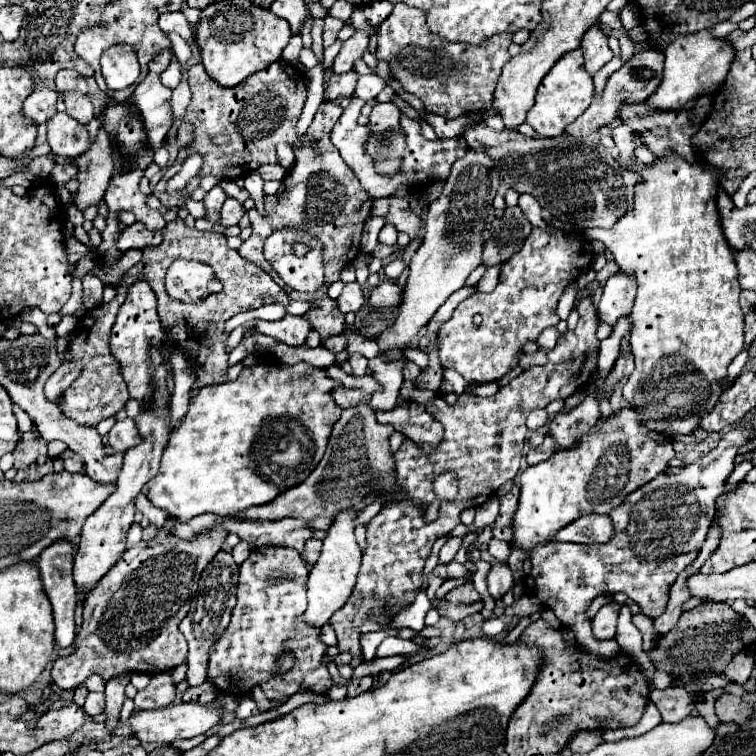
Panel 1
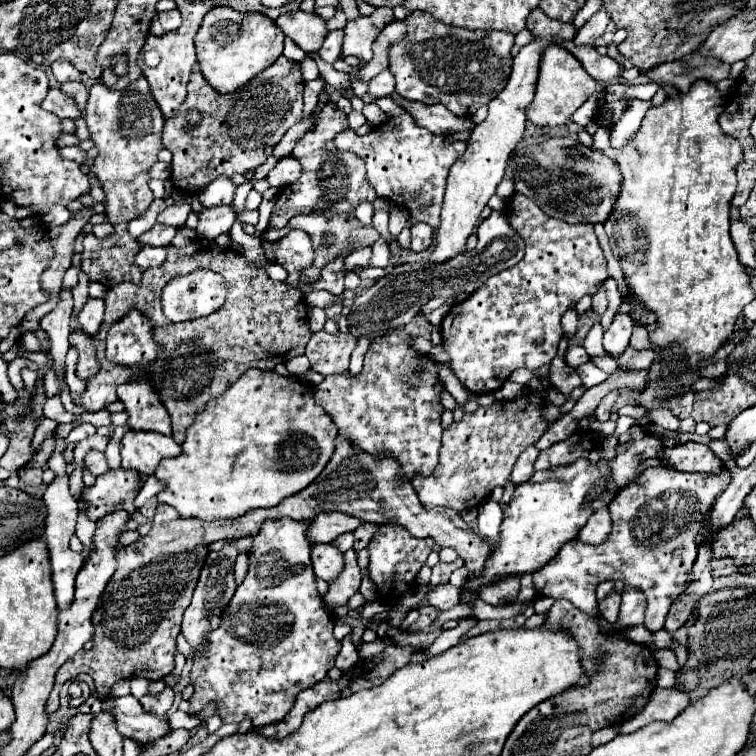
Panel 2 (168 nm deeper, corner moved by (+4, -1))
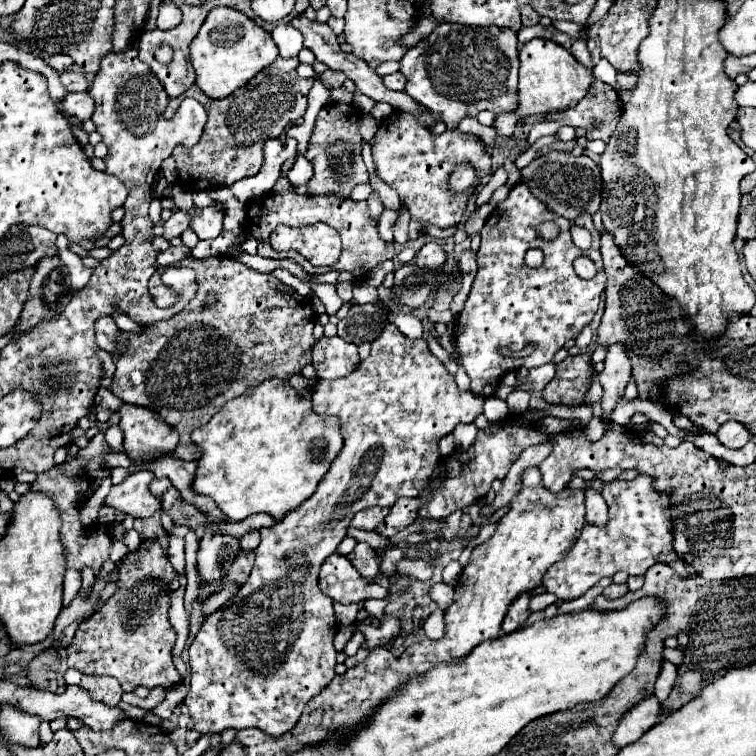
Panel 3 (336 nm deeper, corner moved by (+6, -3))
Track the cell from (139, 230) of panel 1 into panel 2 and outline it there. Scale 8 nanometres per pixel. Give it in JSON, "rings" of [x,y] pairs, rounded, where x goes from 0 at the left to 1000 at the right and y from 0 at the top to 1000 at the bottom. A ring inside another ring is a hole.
{"rings":[[[206,295],[201,306],[190,308],[183,319],[185,324],[204,324],[204,327],[217,327],[222,321],[228,321],[230,311],[235,308],[235,300],[228,300],[228,298],[214,298],[214,295]]]}

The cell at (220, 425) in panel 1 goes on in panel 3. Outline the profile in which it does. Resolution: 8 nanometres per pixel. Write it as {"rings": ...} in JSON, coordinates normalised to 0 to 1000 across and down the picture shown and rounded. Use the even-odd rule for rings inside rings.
{"rings":[[[373,501],[347,504],[344,509],[325,515],[317,525],[304,528],[272,562],[254,570],[254,583],[265,602],[259,607],[262,620],[254,636],[254,652],[283,660],[302,689],[320,689],[344,676],[357,679],[370,689],[381,676],[413,657],[421,639],[434,626],[437,612],[452,594],[450,557],[444,552],[418,549],[413,544],[410,515],[392,517]]]}

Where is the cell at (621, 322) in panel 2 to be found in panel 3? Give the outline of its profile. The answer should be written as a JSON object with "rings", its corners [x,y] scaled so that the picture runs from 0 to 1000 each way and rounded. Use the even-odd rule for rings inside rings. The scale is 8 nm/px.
{"rings":[[[807,456],[802,462],[802,475],[799,475],[799,488],[796,493],[788,496],[791,507],[799,512],[799,525],[796,525],[796,552],[807,557],[807,546],[817,528],[825,522],[828,507],[833,501],[833,475],[825,462],[825,456]]]}

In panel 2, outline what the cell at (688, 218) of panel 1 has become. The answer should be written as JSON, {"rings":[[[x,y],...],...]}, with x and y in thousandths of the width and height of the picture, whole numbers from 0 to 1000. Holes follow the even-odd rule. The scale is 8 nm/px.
{"rings":[[[923,104],[915,110],[913,120],[907,126],[899,126],[897,134],[892,131],[881,131],[876,139],[870,142],[860,142],[849,157],[849,165],[844,171],[844,176],[839,179],[839,184],[817,197],[817,205],[815,205],[815,218],[820,224],[820,231],[823,231],[823,250],[817,255],[817,263],[810,274],[810,282],[804,284],[799,300],[802,300],[802,308],[807,311],[807,327],[812,332],[812,337],[817,340],[823,356],[825,356],[825,366],[836,382],[836,388],[854,403],[860,406],[868,417],[870,417],[870,430],[865,438],[860,438],[860,451],[868,456],[865,464],[870,467],[868,470],[868,480],[860,485],[860,504],[857,504],[857,512],[854,517],[849,517],[844,522],[844,530],[852,541],[862,544],[868,538],[884,538],[889,541],[889,546],[897,552],[897,554],[905,554],[913,549],[915,544],[915,530],[918,530],[918,522],[913,517],[913,499],[915,501],[923,501],[923,480],[931,478],[931,475],[942,475],[942,470],[955,459],[955,451],[963,448],[971,438],[971,427],[974,427],[974,419],[979,417],[979,409],[992,401],[997,396],[997,385],[995,385],[995,377],[992,377],[992,364],[987,361],[987,353],[976,345],[976,337],[974,337],[974,327],[966,316],[966,266],[974,255],[974,221],[981,216],[984,210],[984,197],[981,192],[963,181],[952,165],[950,165],[950,155],[952,149],[958,147],[958,138],[960,139],[960,132],[954,122],[950,119],[950,115],[934,104]]]}

